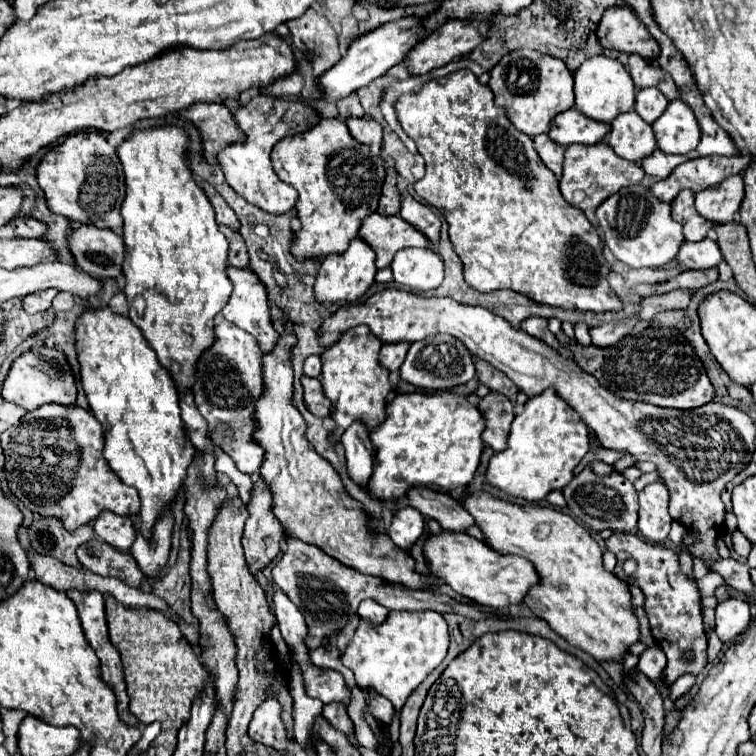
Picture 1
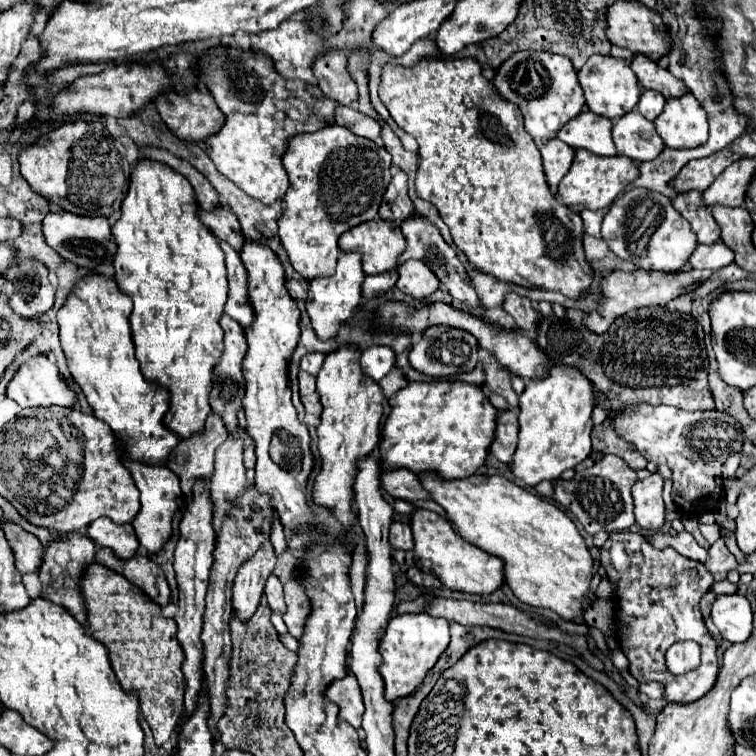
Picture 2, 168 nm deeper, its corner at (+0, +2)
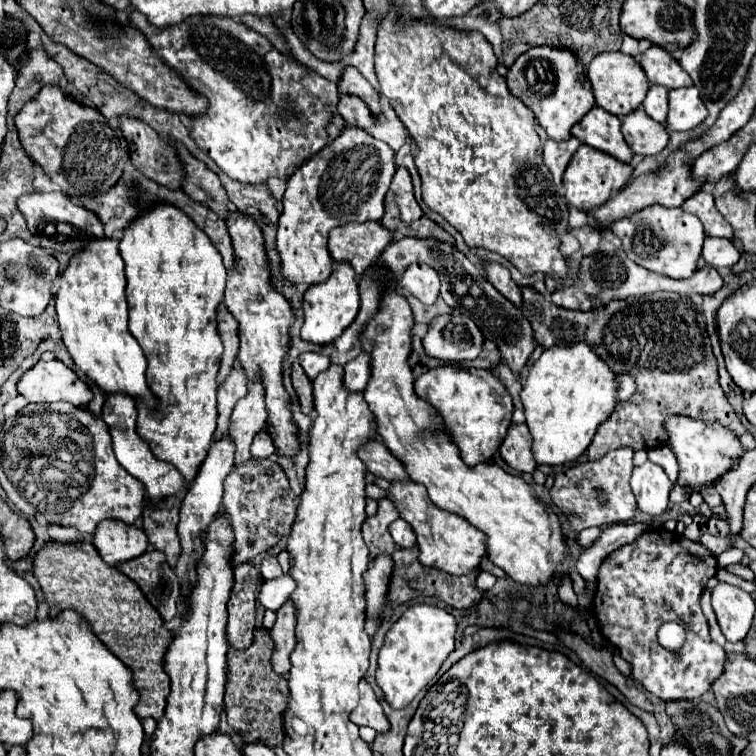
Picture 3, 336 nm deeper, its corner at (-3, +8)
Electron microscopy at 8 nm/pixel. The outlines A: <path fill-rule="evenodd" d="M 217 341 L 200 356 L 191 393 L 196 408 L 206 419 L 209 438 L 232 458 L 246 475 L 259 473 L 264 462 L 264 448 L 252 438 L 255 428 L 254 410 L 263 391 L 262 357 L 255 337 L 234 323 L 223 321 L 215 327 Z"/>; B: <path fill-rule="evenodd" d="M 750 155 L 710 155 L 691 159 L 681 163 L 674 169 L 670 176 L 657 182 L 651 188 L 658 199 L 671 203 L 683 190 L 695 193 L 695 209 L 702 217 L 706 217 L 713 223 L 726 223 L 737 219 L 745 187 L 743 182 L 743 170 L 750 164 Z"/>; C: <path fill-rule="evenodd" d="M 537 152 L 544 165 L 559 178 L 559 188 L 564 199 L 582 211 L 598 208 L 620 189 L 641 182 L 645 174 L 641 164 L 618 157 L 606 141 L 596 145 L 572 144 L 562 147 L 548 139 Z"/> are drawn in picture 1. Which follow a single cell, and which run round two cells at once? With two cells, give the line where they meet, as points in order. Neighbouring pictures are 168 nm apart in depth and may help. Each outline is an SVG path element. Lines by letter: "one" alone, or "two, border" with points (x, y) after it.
A: one
B: two, border (741, 173), (726, 176), (720, 182), (704, 188), (695, 194)
C: two, border (565, 147), (562, 174), (559, 178)

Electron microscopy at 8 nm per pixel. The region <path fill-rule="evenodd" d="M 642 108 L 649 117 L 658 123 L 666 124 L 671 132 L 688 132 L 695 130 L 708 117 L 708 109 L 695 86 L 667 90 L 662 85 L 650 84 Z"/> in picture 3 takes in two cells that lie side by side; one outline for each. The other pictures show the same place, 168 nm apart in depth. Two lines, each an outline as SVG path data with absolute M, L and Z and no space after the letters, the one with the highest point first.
M650 84L642 104L647 115L661 124L666 124L666 117L668 117L668 94L669 90L662 85Z
M695 86L669 90L666 125L671 132L695 130L708 117L708 109Z

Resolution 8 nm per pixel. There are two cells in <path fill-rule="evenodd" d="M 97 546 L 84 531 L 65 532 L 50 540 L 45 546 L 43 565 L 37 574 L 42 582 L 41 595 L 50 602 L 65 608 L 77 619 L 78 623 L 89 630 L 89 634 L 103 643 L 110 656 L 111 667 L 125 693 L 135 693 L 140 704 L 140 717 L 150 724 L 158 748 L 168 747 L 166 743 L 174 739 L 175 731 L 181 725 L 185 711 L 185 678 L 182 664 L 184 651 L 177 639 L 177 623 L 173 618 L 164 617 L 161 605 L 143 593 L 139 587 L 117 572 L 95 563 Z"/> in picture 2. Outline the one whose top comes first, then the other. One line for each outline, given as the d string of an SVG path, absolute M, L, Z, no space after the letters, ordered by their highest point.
M84 531L65 532L58 538L50 540L50 543L45 546L43 565L40 572L37 573L42 582L41 595L50 602L67 609L87 630L89 630L89 626L87 625L87 610L84 595L82 595L81 581L88 566L95 563L94 557L97 548L94 541Z
M92 563L86 569L81 581L82 595L86 603L87 625L89 634L103 643L110 656L111 667L125 693L135 693L140 704L140 717L150 724L158 748L168 747L166 743L174 739L175 731L181 725L185 711L185 678L182 664L185 661L184 651L177 639L177 623L173 618L164 617L161 605L143 593L139 587L117 572L107 569L98 563Z

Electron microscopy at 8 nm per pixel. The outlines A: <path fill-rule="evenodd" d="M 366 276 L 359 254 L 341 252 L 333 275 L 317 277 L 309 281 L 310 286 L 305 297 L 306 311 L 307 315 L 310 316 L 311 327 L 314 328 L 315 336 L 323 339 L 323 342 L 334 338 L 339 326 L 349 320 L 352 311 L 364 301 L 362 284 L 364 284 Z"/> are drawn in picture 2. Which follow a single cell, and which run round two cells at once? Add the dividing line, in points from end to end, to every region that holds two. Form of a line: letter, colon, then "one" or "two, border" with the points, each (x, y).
A: one

